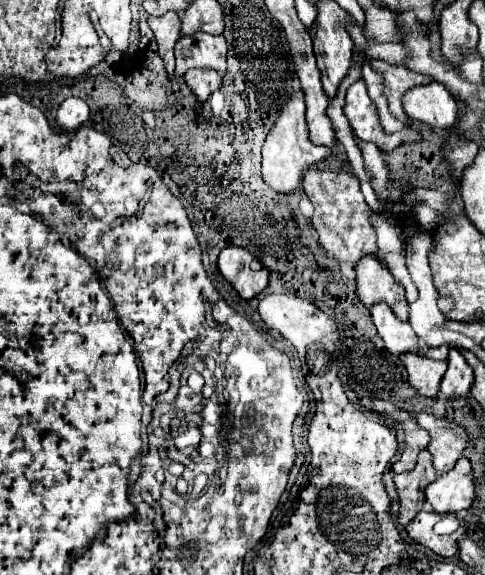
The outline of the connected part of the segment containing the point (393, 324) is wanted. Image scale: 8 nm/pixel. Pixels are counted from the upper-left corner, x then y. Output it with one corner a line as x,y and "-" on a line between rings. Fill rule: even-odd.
379,301
379,305
373,305
373,309
369,309
369,311
371,311
371,319
373,319
381,339
385,341
385,347
389,349
389,353
393,353
393,355
417,353
417,355
431,357
431,359
447,359
449,345
439,345
437,349
425,345
413,333
409,321
399,321
395,317
395,313
383,301

